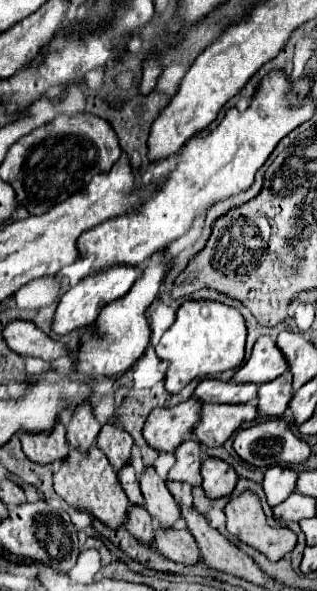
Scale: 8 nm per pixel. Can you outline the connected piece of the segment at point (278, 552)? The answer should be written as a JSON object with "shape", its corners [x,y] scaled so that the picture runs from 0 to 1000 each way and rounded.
{"shape":[[[792,831],[729,844],[710,858],[710,871],[716,871],[716,898],[729,905],[741,905],[760,919],[773,919],[773,922],[811,929],[817,936],[830,936],[849,949],[880,949],[931,929],[931,919],[937,919],[931,902],[918,895],[899,895],[899,892],[849,892],[842,882],[836,882],[823,851],[817,851],[811,838],[792,834]]]}

